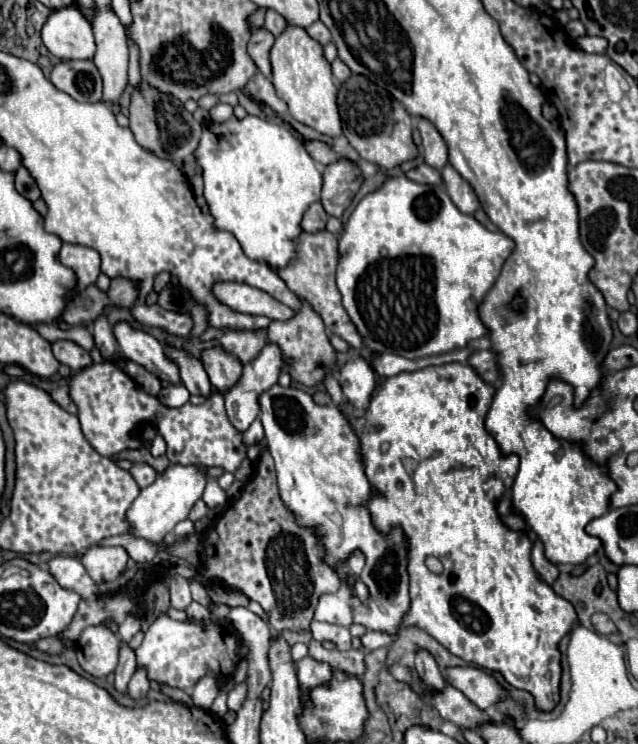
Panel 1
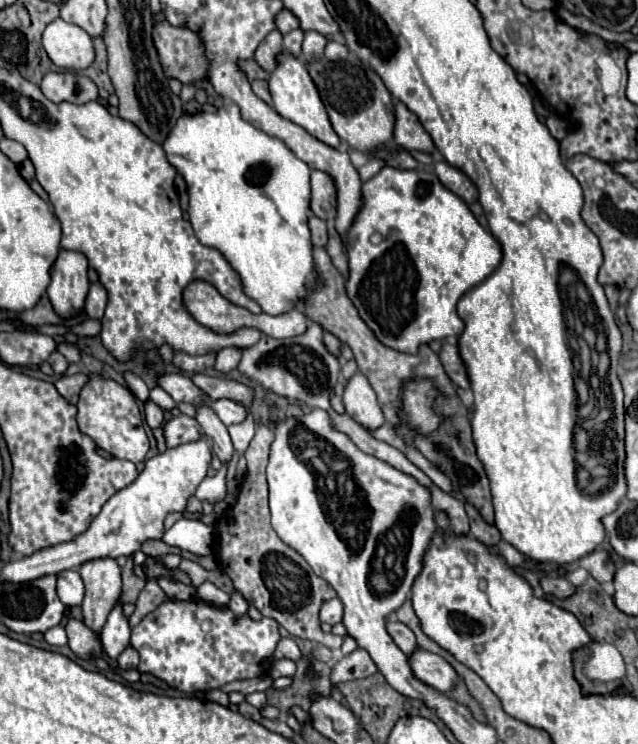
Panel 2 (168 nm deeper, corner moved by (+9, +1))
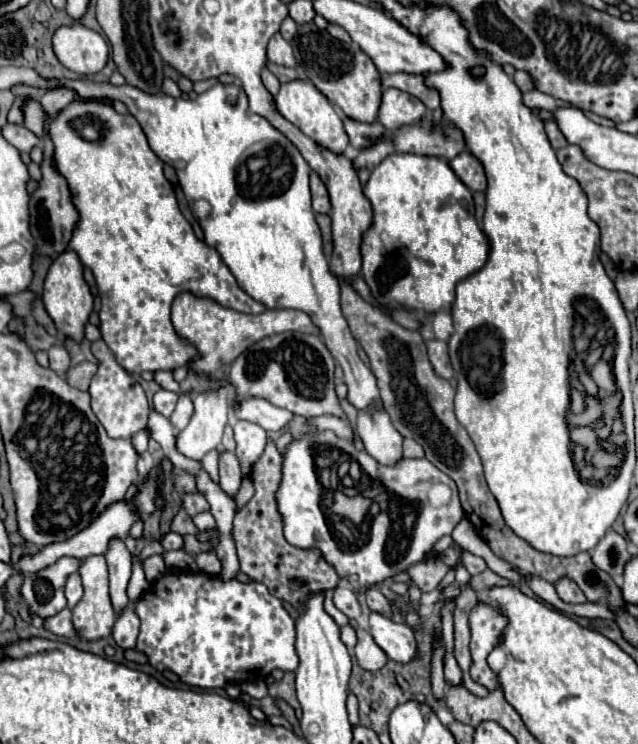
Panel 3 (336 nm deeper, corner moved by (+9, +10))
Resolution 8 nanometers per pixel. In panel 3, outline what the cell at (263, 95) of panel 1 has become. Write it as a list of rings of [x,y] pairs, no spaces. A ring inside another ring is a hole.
[[[263,68],[263,72],[261,72],[261,78],[263,78],[263,84],[265,84],[265,88],[275,96],[277,92],[279,92],[279,86],[281,86],[281,82],[277,80],[277,76],[269,70],[269,68]]]

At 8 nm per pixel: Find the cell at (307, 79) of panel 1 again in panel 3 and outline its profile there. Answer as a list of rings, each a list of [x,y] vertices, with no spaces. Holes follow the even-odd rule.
[[[295,80],[295,82],[283,84],[279,94],[275,96],[275,102],[277,102],[277,110],[291,124],[295,124],[305,136],[315,140],[319,146],[323,146],[323,148],[327,148],[327,150],[331,150],[335,154],[343,154],[345,148],[349,146],[347,134],[343,130],[341,116],[335,112],[333,104],[309,80]]]

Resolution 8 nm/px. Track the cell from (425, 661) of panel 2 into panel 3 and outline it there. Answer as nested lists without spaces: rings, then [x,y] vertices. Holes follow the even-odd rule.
[[[379,612],[369,614],[369,634],[375,644],[395,662],[409,662],[417,656],[415,636],[407,624],[393,622]]]

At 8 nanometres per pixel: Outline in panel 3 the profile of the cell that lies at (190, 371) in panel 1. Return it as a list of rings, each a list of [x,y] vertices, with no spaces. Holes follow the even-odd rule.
[[[223,452],[219,456],[219,484],[223,488],[223,492],[227,492],[227,496],[235,498],[235,494],[239,492],[241,488],[241,480],[243,480],[243,474],[241,474],[241,466],[237,462],[237,456],[231,454],[231,452]]]

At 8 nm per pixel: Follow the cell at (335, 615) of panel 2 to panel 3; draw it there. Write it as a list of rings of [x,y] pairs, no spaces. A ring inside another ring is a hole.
[[[339,584],[339,586],[335,588],[333,602],[335,602],[335,606],[337,606],[349,620],[359,618],[359,616],[363,614],[363,606],[361,606],[361,602],[359,602],[359,598],[357,598],[357,592],[355,592],[353,588],[345,586],[345,584]]]

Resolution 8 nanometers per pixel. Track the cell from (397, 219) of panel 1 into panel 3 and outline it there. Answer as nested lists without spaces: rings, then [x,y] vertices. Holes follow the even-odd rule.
[[[389,154],[373,172],[365,186],[365,196],[373,206],[373,226],[363,234],[363,278],[371,294],[383,306],[421,308],[437,312],[449,308],[455,300],[455,286],[459,280],[477,272],[489,256],[489,242],[475,222],[473,194],[455,176],[447,160],[437,156],[417,154]]]

